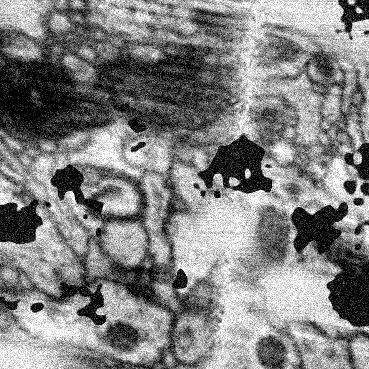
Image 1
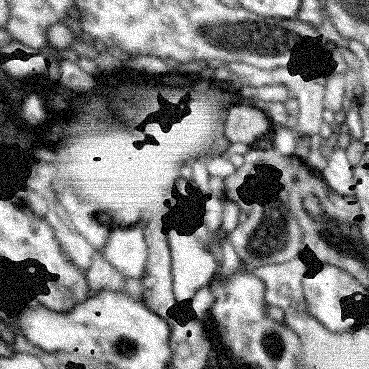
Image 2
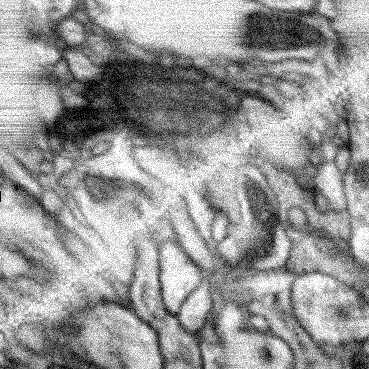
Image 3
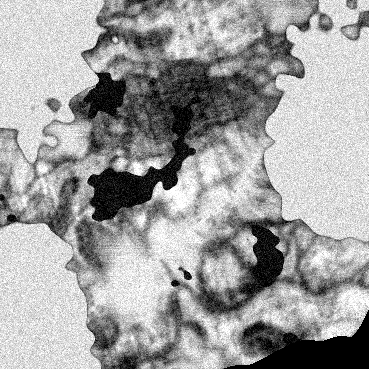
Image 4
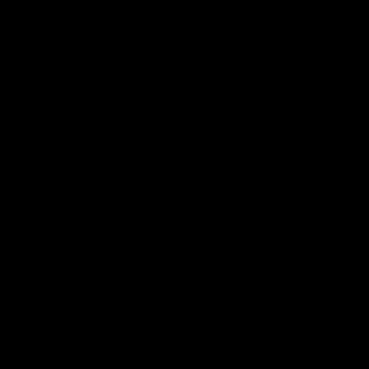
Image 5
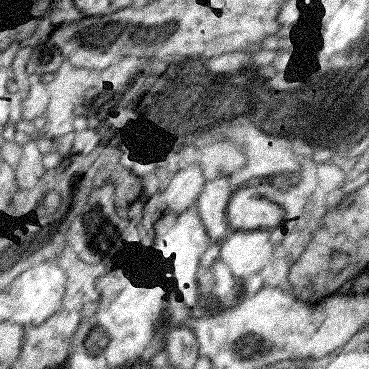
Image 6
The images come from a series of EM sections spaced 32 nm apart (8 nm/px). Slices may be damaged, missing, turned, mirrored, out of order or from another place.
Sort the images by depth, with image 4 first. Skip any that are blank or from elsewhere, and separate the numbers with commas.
4, 6, 1, 2, 3

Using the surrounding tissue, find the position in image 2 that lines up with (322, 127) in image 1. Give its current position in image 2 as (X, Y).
(323, 117)

